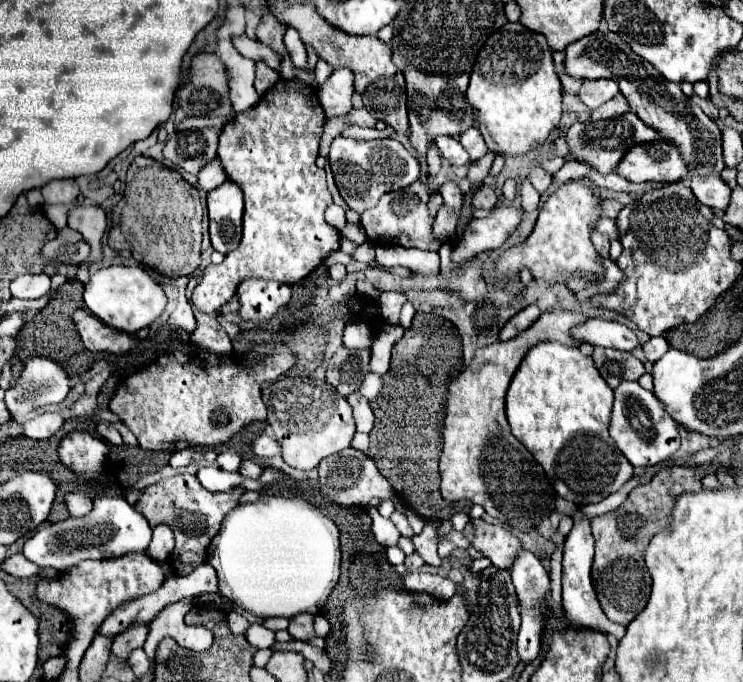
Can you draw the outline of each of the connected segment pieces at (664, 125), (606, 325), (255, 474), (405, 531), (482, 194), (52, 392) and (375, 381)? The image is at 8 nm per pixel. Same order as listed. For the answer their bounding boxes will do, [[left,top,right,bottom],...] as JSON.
[[564,31,726,175],[570,319,640,351],[240,461,264,479],[390,511,414,537],[472,185,496,209],[4,357,72,417],[360,375,382,401]]

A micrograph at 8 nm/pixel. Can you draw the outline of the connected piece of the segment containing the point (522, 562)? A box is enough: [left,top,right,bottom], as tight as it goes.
[510,545,550,663]

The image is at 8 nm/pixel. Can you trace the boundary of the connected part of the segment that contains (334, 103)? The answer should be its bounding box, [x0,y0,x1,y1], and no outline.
[318,69,354,117]

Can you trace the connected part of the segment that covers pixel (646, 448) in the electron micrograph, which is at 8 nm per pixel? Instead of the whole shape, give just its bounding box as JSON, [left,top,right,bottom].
[610,381,680,469]

